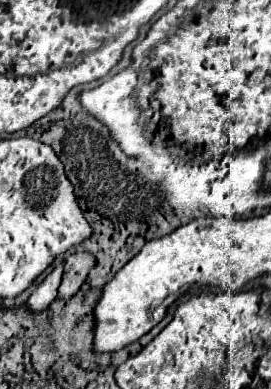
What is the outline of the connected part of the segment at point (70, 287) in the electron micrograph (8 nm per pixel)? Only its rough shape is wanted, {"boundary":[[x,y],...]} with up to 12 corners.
{"boundary":[[88,252],[70,254],[58,298],[72,298],[96,262]]}

